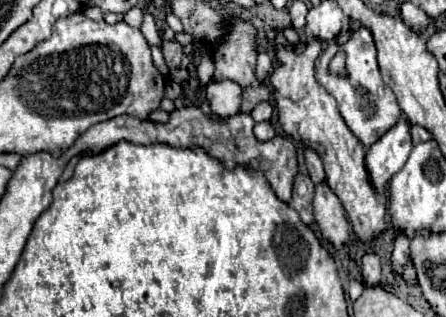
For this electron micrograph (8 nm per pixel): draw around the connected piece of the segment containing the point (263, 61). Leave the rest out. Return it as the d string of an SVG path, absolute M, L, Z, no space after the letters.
M262 48L260 54L258 54L258 68L256 68L256 74L258 74L260 80L266 80L270 70L272 70L272 54L267 54L266 48Z

